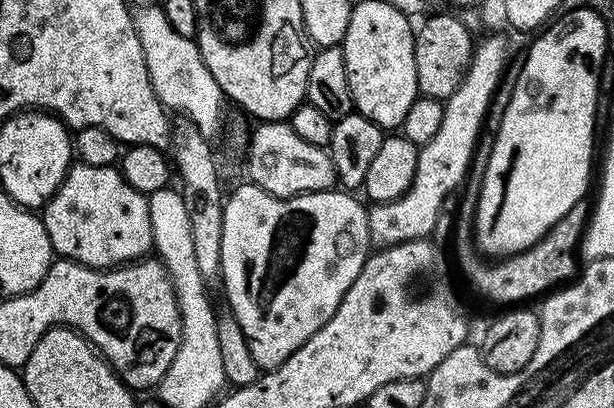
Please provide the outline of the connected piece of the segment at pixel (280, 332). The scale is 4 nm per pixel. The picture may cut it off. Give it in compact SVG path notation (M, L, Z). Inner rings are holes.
M251 183L243 184L238 186L233 193L229 192L224 198L222 267L220 268L222 293L228 296L228 305L232 308L229 309L231 316L236 318L245 333L254 363L257 364L259 370L267 371L277 369L279 365L286 363L286 359L290 359L290 355L294 355L294 351L298 351L298 347L302 347L302 343L306 343L306 339L310 339L322 326L330 323L330 319L334 315L334 311L338 311L346 291L350 291L350 287L354 287L354 279L358 279L362 267L368 262L372 236L368 230L368 209L365 202L359 196L356 198L356 195L351 192L339 191L340 193L336 193L337 190L331 188L321 193L303 193L297 197L275 197L262 191L262 187Z

